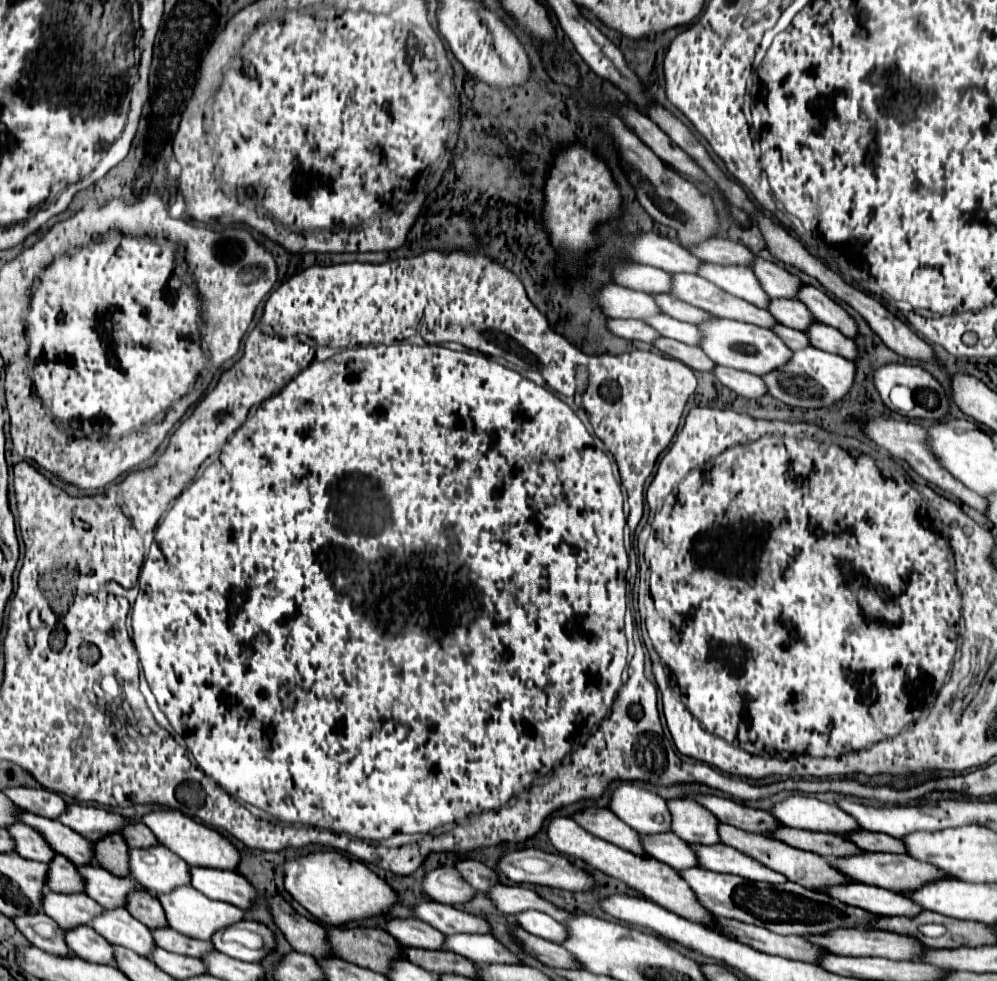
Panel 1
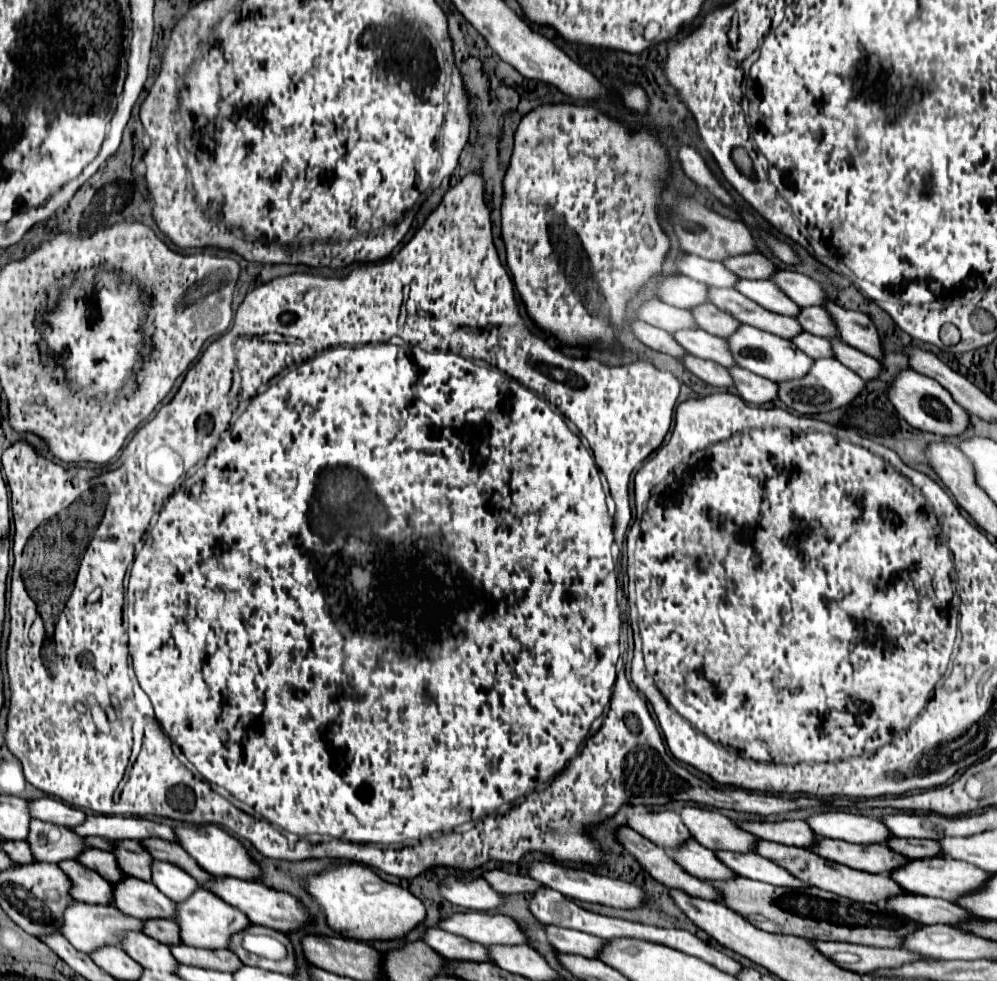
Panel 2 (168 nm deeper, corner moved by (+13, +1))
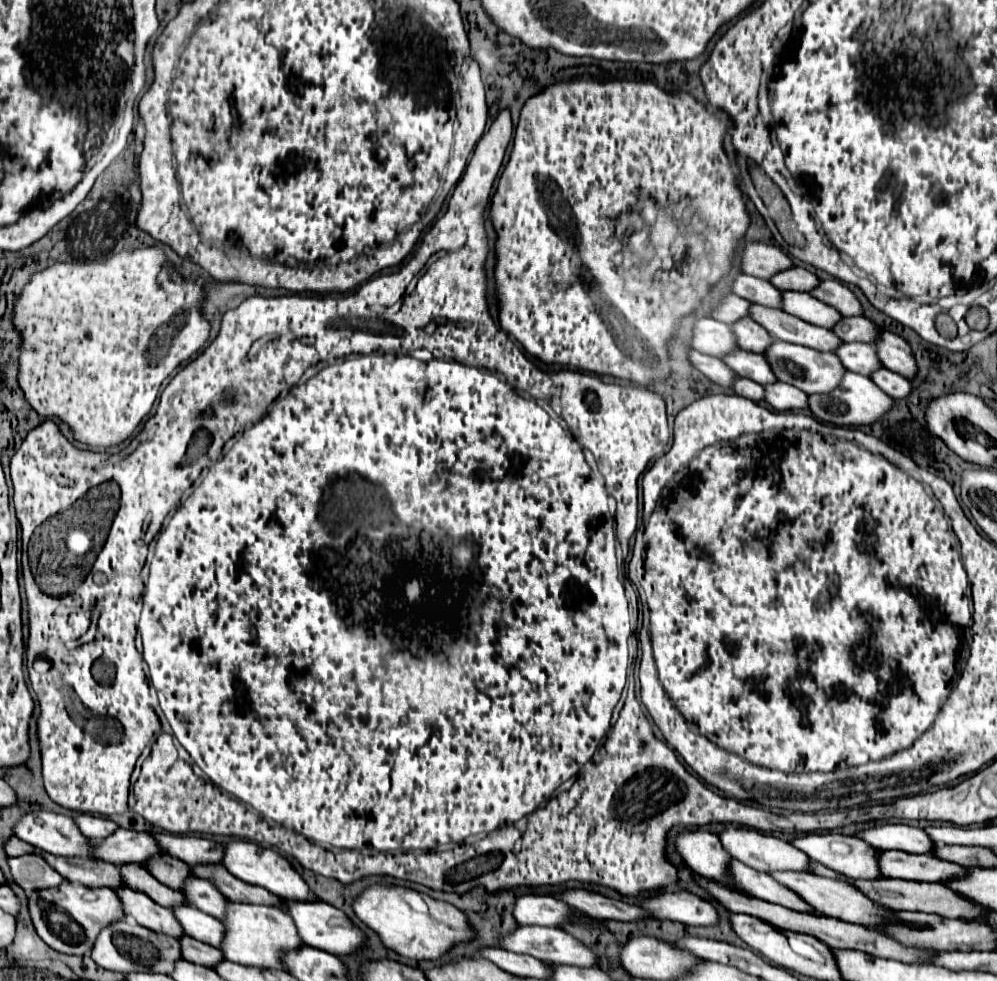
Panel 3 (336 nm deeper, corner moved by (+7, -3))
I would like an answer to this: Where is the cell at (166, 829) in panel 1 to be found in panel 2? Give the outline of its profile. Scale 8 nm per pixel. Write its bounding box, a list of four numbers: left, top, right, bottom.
[175,824,263,880]

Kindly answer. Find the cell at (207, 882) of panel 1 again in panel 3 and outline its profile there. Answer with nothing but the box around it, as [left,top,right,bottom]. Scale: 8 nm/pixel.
[279,900,365,956]

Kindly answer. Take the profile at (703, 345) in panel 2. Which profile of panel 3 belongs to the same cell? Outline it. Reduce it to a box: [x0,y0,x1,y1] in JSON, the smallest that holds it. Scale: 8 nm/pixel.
[721,350,775,384]

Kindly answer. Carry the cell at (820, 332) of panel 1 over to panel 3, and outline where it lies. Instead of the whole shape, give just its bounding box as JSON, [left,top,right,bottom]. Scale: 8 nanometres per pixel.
[871,368,911,398]

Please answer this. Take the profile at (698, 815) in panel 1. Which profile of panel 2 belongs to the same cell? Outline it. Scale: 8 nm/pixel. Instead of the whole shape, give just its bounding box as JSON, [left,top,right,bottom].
[679,806,759,854]

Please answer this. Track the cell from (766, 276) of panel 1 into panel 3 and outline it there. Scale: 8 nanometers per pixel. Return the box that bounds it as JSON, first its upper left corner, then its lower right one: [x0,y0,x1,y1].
[809,280,863,316]

